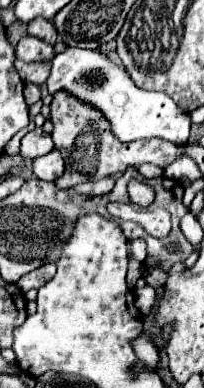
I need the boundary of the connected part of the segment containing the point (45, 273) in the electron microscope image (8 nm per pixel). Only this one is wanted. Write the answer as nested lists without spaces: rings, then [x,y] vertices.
[[[45,264],[45,266],[41,266],[41,268],[37,268],[37,270],[21,276],[19,278],[19,288],[23,292],[27,292],[31,288],[41,288],[45,282],[49,282],[55,276],[55,270],[57,270],[55,264]]]

